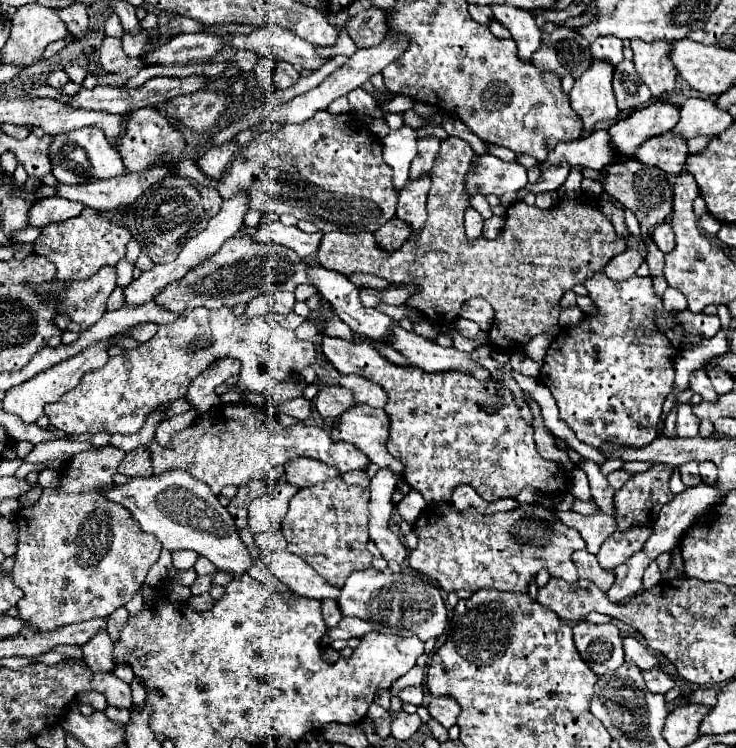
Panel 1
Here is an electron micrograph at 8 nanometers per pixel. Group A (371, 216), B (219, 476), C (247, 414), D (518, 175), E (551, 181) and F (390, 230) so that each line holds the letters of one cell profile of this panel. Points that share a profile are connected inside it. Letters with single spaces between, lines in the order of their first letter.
A
B C
D
E
F

